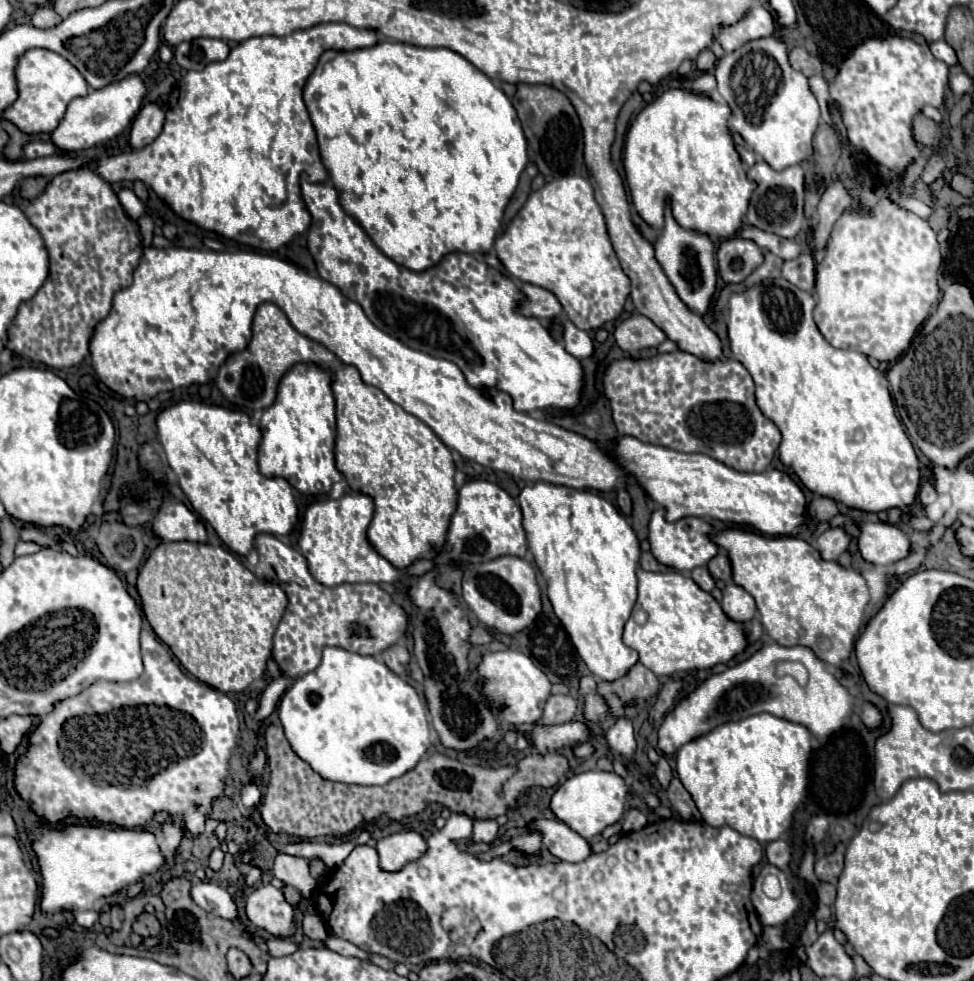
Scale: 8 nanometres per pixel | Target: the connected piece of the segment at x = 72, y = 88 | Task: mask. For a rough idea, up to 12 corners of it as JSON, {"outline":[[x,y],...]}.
{"outline":[[29,49],[5,119],[51,133],[85,77],[61,55]]}

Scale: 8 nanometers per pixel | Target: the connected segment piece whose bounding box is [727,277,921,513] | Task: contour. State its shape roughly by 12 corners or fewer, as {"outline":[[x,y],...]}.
{"outline":[[787,279],[729,297],[729,343],[801,483],[915,501],[887,379]]}

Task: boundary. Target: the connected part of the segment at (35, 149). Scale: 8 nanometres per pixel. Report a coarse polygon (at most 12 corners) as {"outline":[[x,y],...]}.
{"outline":[[45,141],[25,145],[27,159],[55,155],[57,147]]}

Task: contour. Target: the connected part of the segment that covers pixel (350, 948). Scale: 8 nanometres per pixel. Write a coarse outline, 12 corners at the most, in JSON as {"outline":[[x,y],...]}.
{"outline":[[333,937],[325,939],[331,951],[367,959],[363,949],[345,941],[345,939]]}

